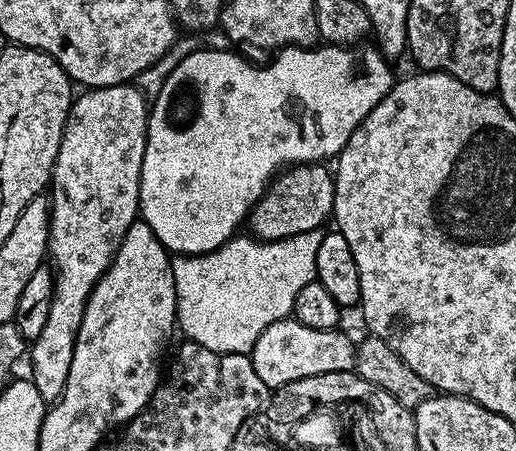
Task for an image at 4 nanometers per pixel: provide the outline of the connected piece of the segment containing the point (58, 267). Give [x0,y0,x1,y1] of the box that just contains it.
[30,82,150,402]

